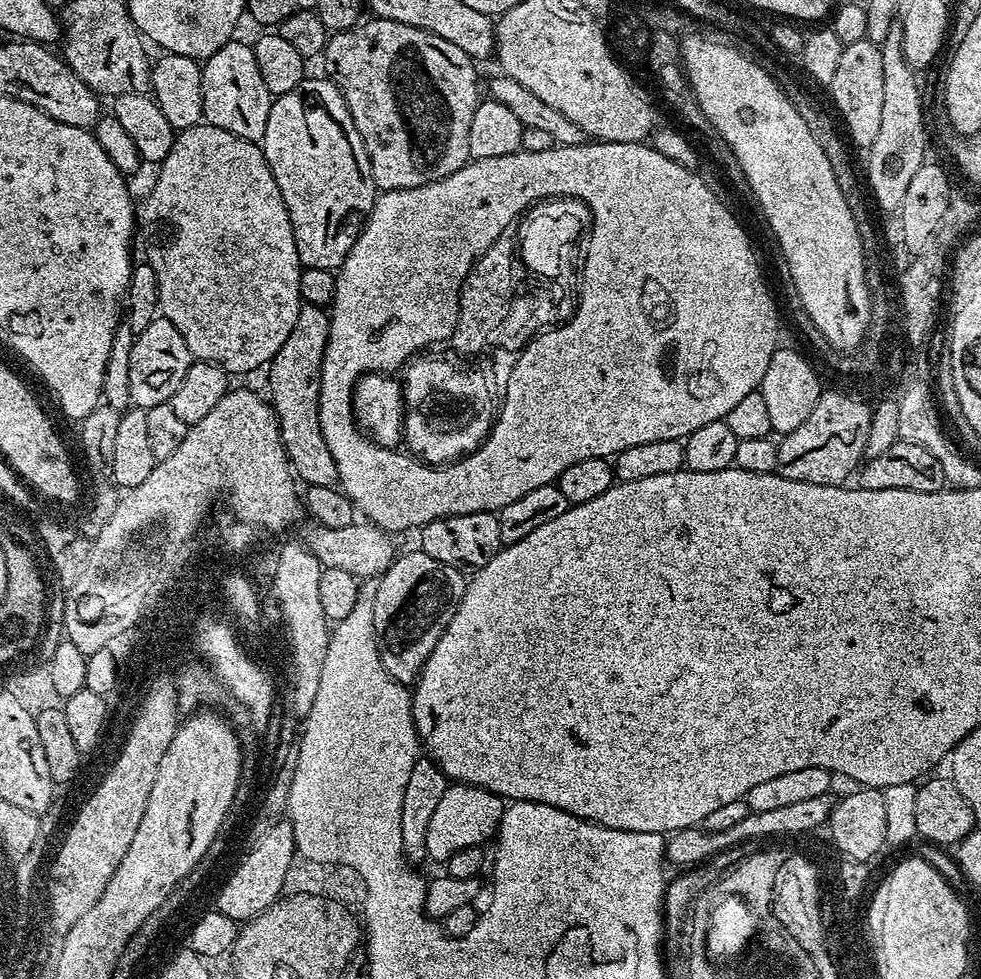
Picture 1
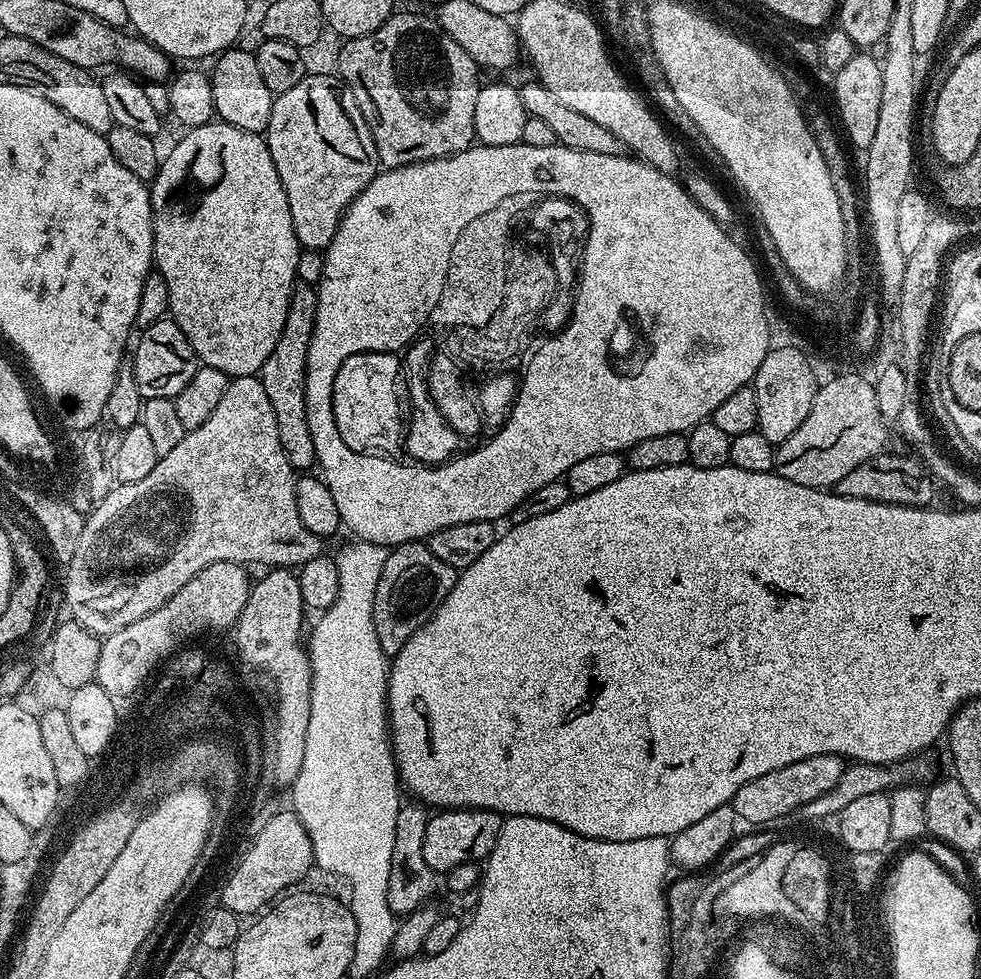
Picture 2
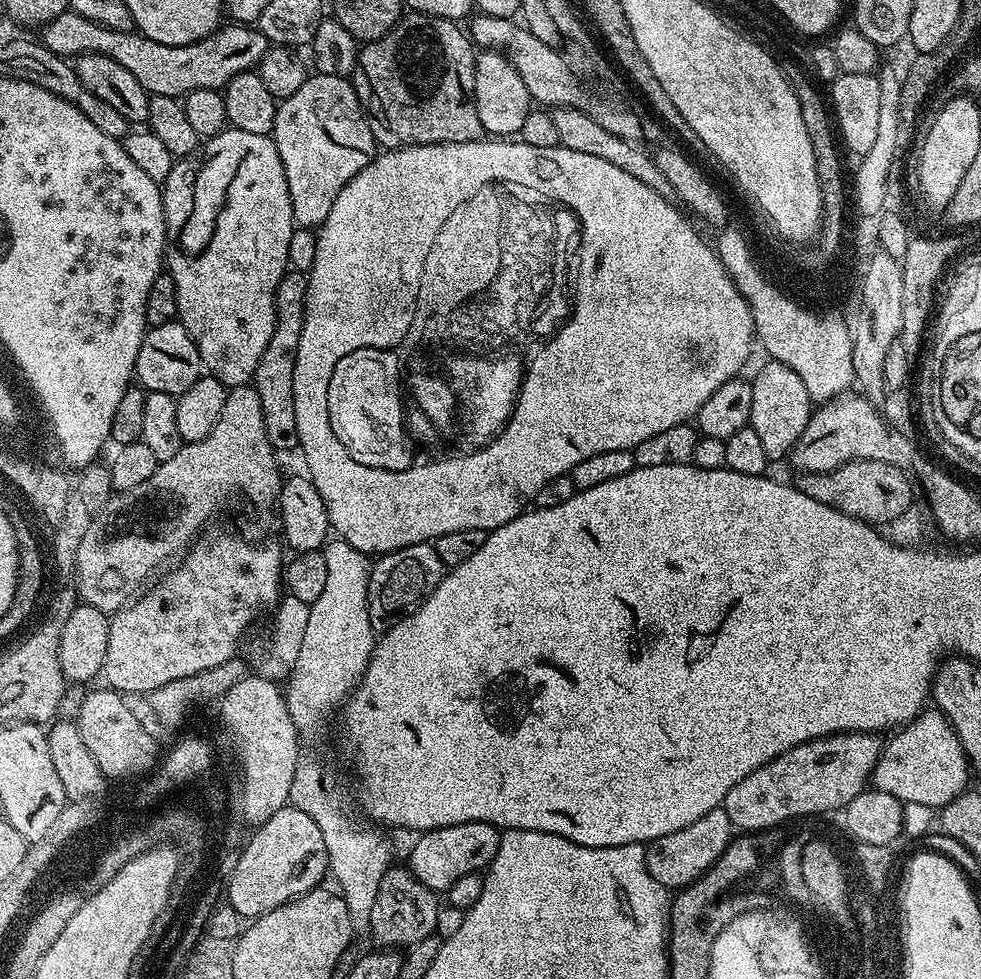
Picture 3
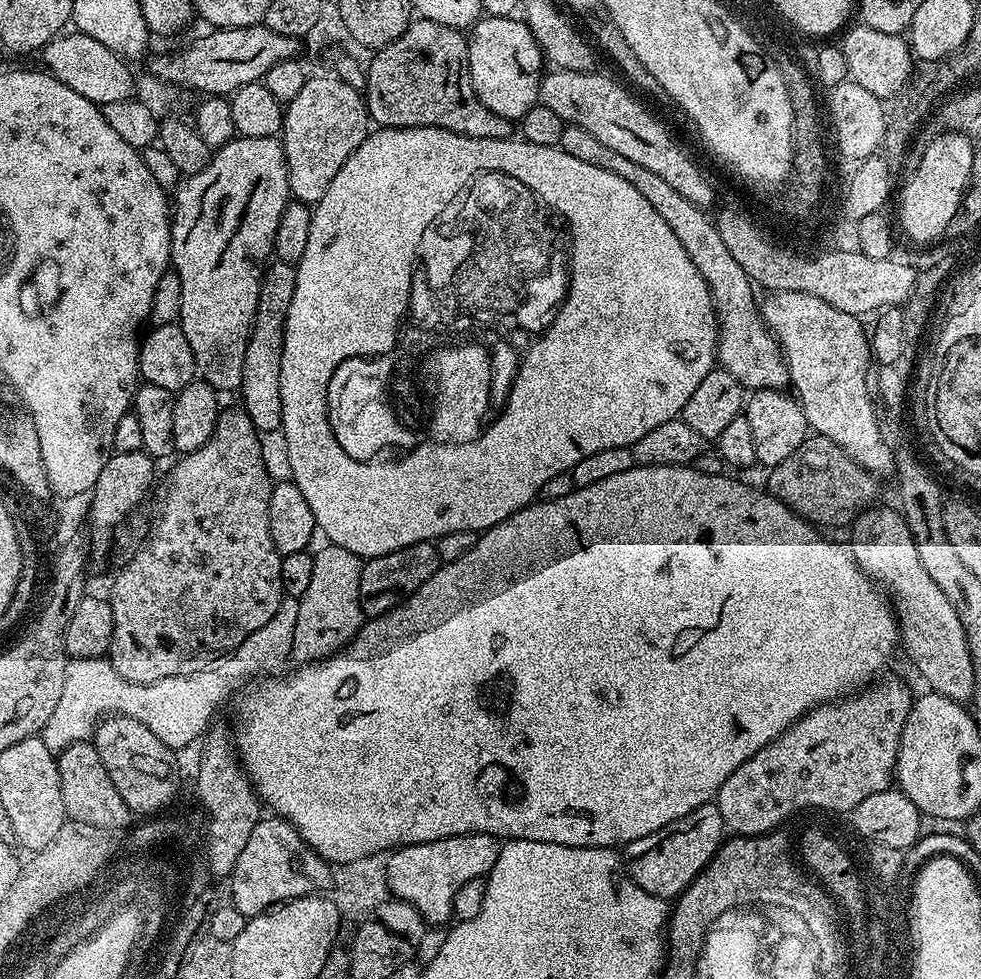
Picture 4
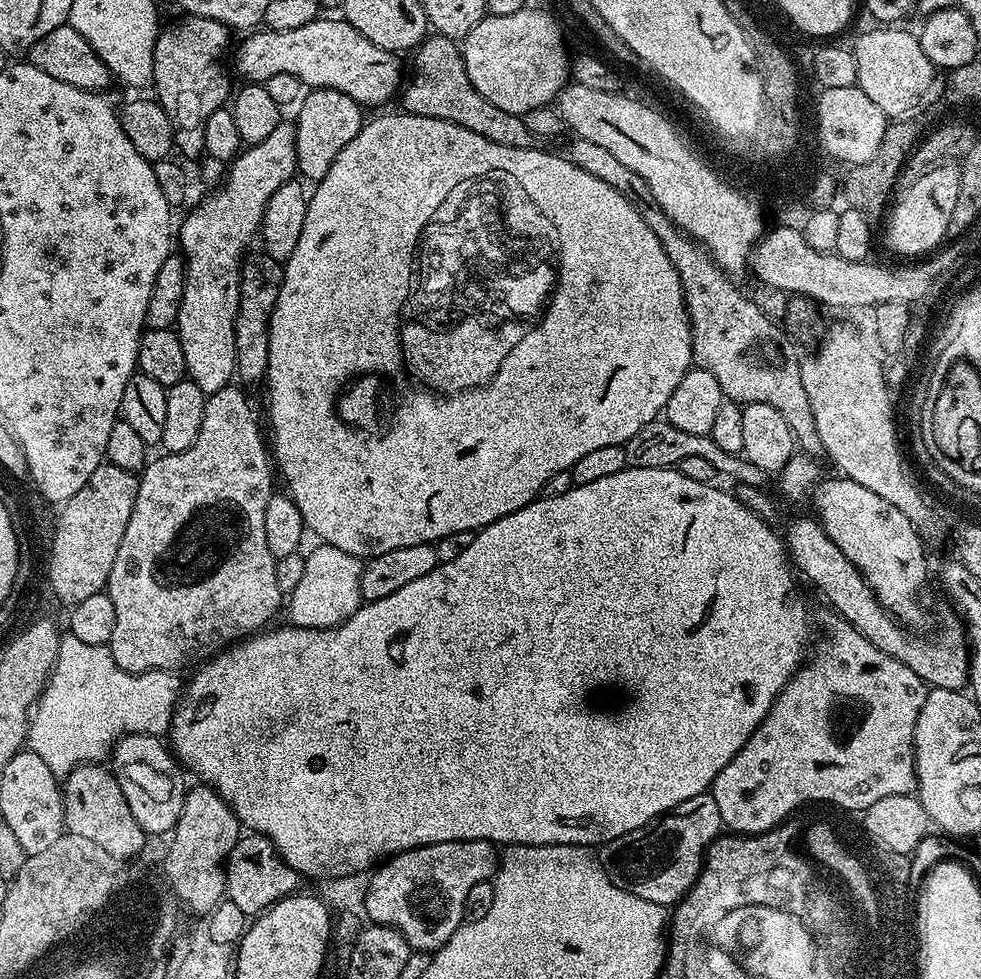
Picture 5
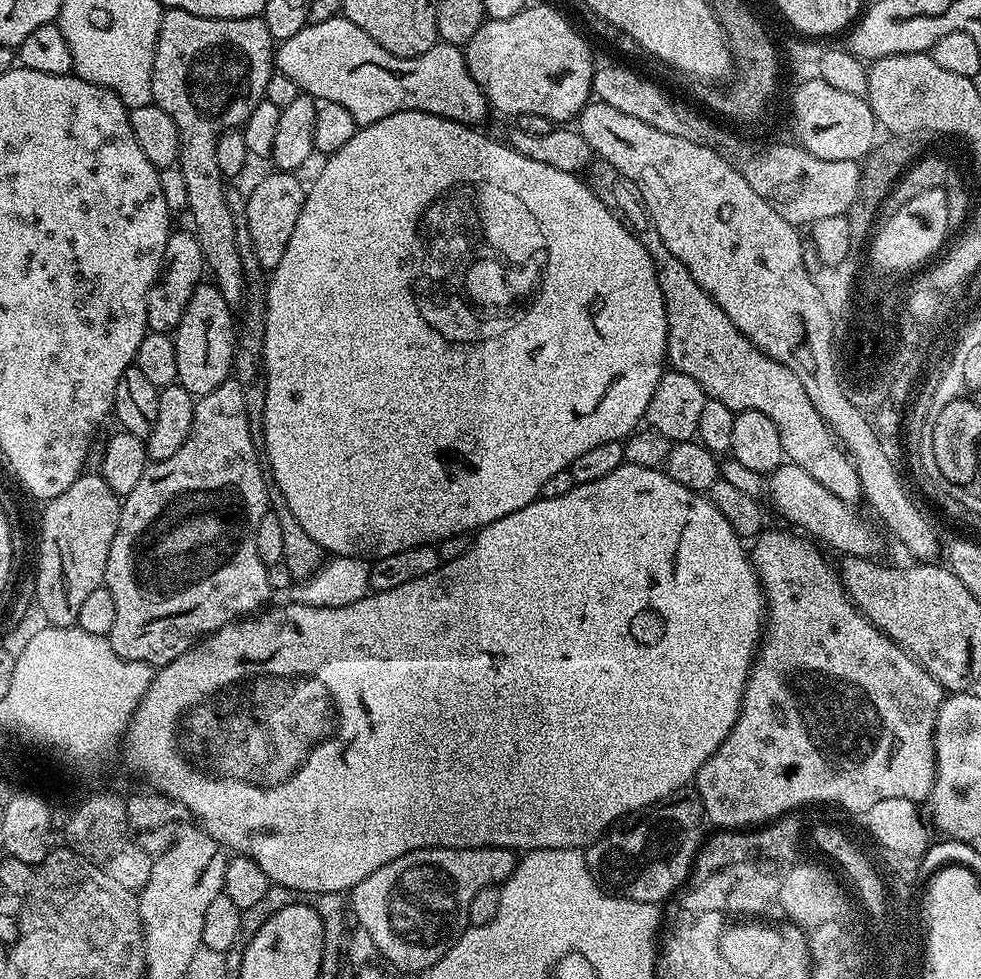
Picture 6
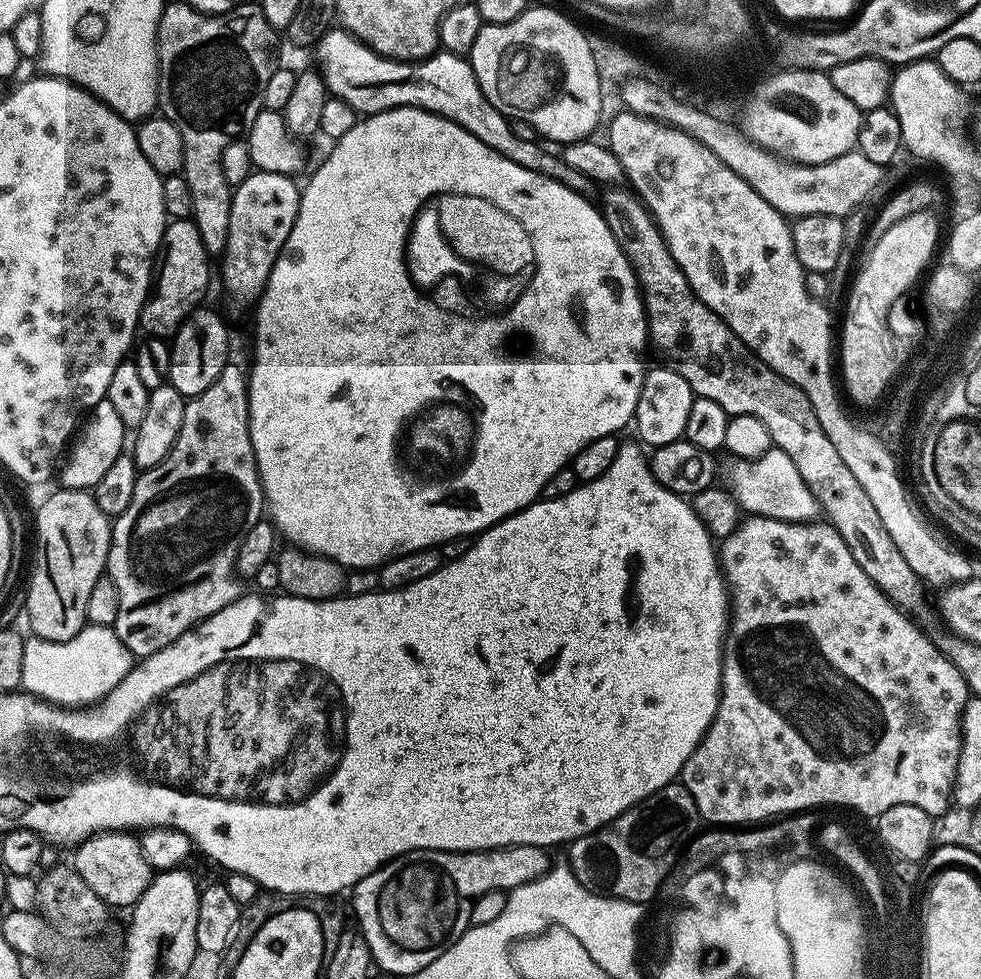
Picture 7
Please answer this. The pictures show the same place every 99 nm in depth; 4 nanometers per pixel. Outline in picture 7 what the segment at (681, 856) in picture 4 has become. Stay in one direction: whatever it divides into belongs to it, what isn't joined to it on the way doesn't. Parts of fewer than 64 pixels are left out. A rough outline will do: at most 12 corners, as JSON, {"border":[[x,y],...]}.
{"border":[[673,782],[567,849],[578,882],[647,905],[701,828]]}

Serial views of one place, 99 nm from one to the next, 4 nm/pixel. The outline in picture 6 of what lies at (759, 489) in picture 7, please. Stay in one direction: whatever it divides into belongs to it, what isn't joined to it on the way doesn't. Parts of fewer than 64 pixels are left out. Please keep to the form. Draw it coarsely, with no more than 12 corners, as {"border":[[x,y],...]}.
{"border":[[783,463],[766,492],[793,529],[845,556],[880,536],[853,505]]}

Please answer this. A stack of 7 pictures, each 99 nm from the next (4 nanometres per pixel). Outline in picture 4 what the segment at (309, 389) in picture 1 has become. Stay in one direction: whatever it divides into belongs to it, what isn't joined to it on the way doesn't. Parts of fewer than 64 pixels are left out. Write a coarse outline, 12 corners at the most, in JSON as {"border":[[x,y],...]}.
{"border":[[269,263],[242,362],[239,403],[281,431],[282,342],[293,265]]}

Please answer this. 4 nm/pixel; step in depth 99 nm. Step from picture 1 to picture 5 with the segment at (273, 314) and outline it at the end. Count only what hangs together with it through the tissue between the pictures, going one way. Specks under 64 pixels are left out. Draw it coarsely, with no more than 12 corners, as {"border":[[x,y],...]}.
{"border":[[282,122],[181,224],[174,331],[206,394],[236,376],[244,251],[296,175]]}

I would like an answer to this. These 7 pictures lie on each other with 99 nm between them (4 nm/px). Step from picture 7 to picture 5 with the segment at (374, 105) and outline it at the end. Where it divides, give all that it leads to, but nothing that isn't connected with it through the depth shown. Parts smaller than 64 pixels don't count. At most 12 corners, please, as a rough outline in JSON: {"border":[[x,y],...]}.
{"border":[[343,18],[256,30],[236,48],[248,82],[294,74],[356,104],[402,88],[401,57]]}

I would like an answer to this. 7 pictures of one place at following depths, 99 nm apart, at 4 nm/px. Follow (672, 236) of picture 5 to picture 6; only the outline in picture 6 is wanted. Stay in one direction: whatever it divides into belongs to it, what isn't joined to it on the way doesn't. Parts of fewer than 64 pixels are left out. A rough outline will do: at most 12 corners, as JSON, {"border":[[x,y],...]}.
{"border":[[586,183],[646,246],[667,363],[778,426],[787,463],[859,505],[858,470],[798,374],[750,343],[670,254],[642,190]]}

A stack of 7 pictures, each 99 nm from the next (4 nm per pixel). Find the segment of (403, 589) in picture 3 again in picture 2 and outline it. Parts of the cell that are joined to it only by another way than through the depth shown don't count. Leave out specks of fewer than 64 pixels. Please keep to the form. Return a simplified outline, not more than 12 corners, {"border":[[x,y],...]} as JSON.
{"border":[[427,543],[397,544],[374,590],[391,658],[454,590]]}

